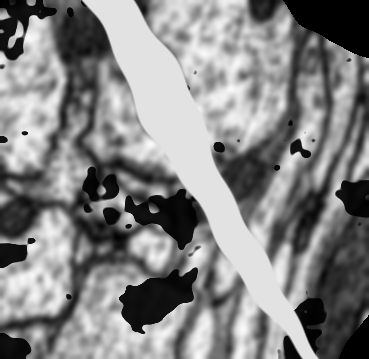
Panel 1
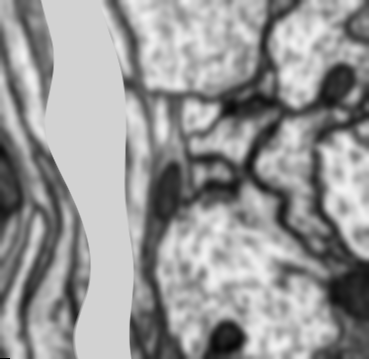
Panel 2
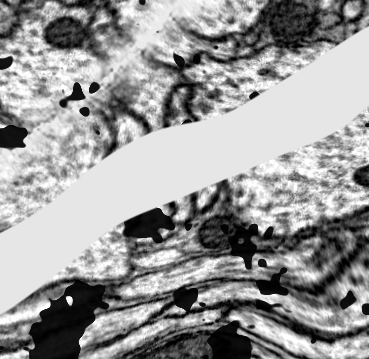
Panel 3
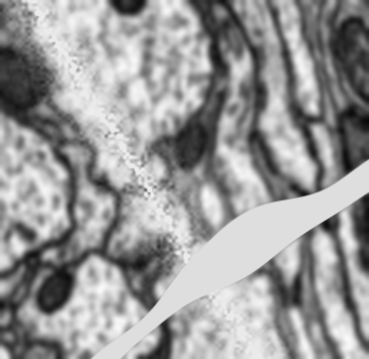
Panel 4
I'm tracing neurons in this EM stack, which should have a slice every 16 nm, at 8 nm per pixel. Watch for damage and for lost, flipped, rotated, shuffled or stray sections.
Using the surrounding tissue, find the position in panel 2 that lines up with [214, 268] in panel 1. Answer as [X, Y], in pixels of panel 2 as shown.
[145, 121]

